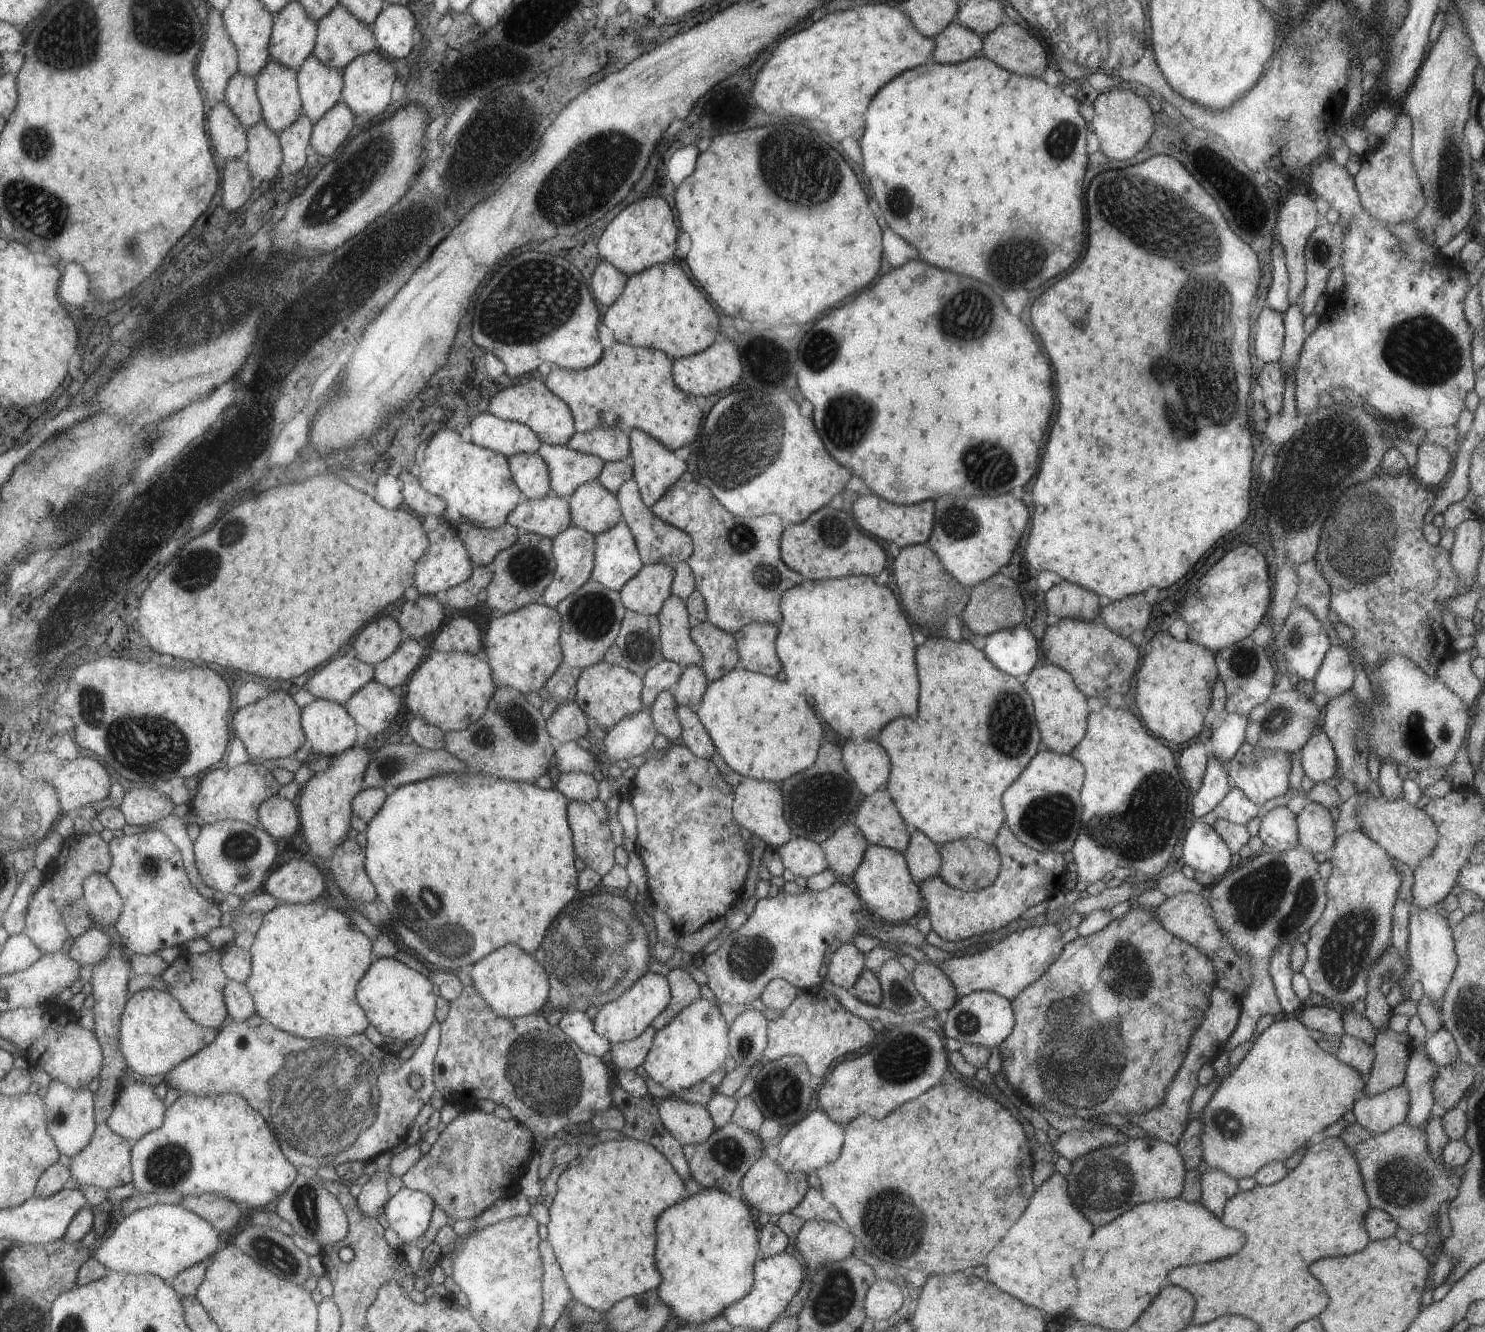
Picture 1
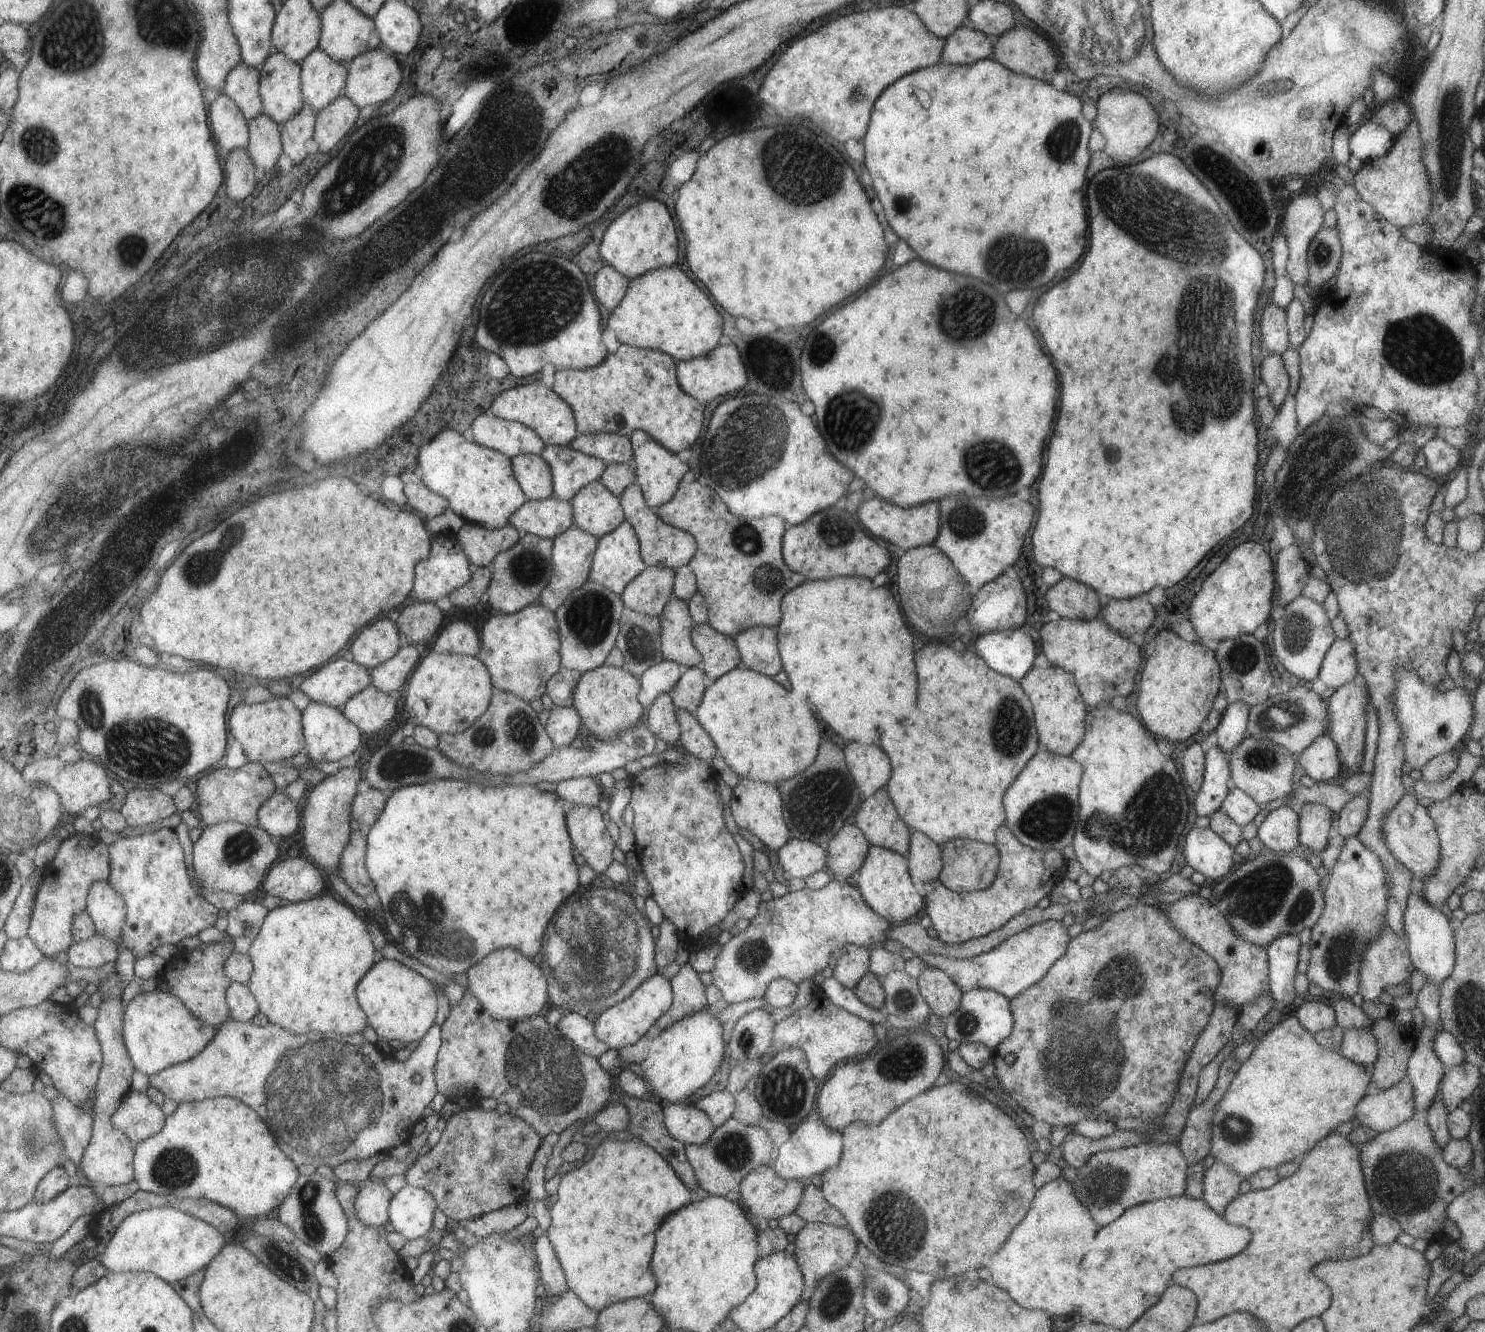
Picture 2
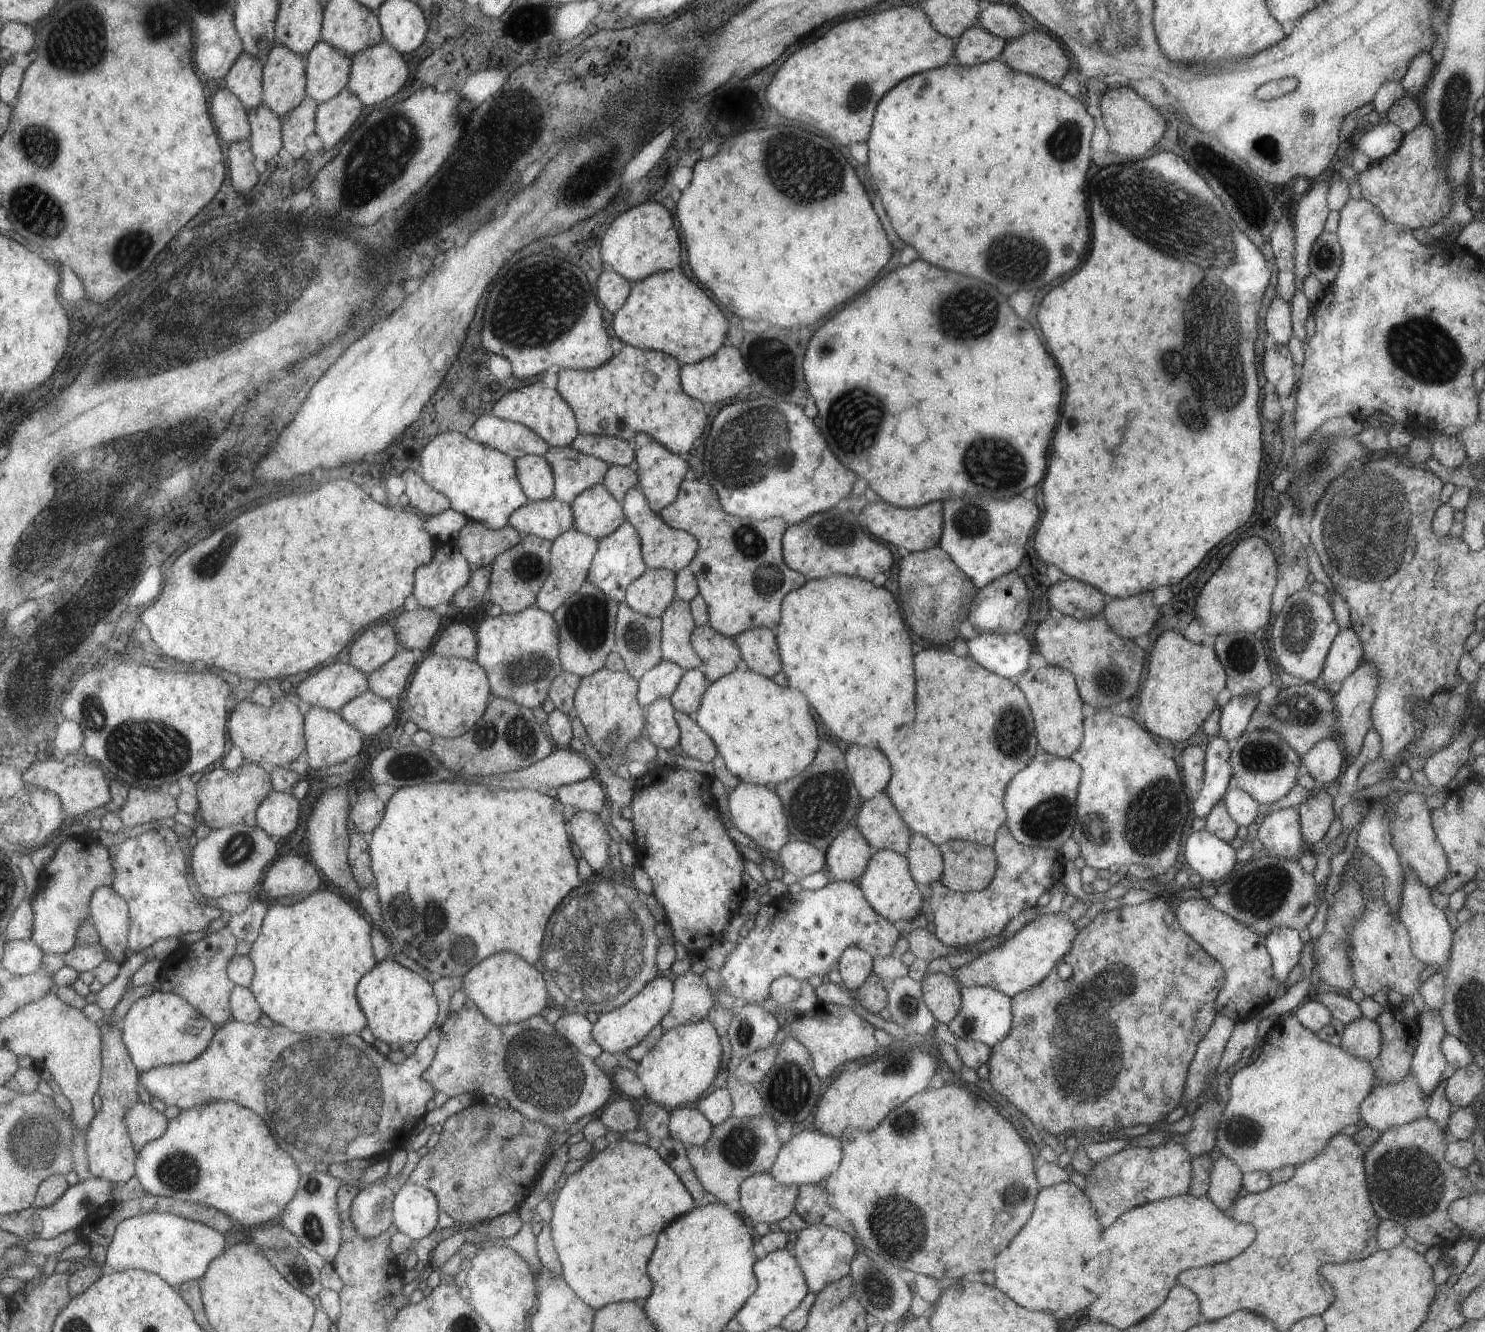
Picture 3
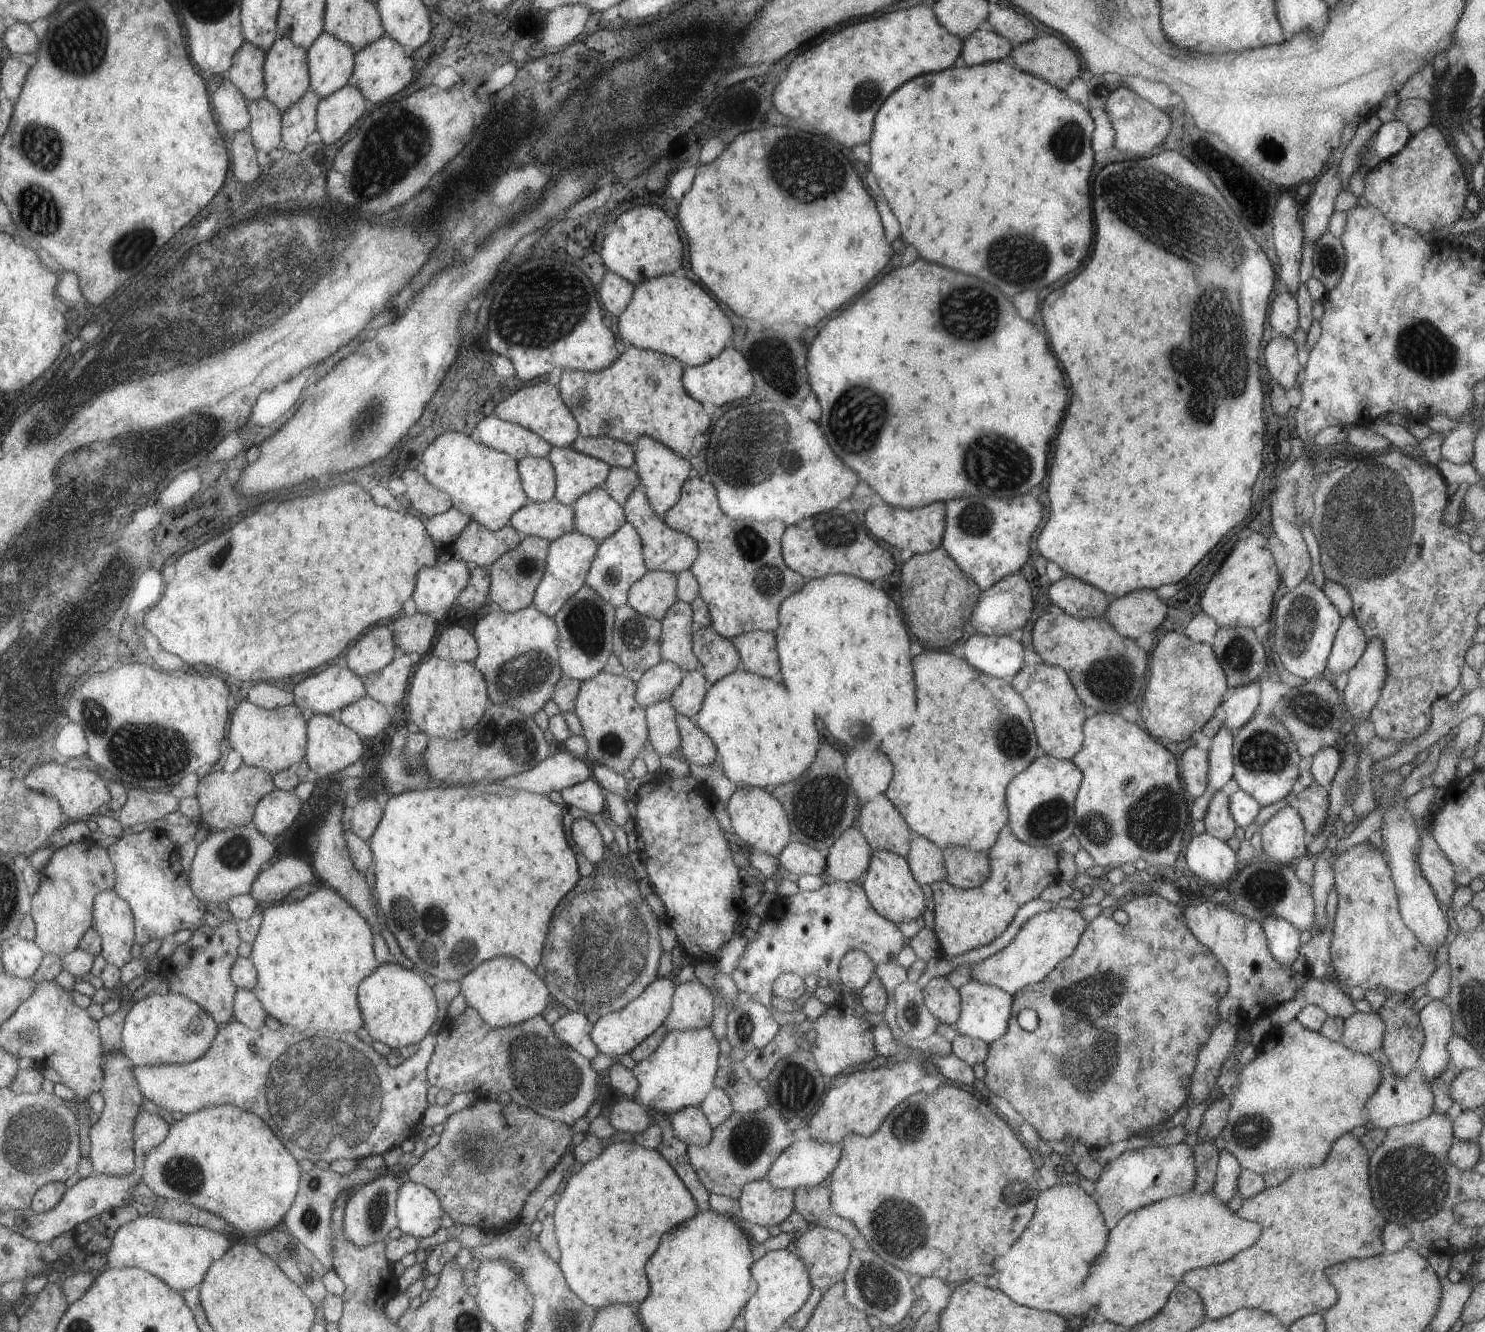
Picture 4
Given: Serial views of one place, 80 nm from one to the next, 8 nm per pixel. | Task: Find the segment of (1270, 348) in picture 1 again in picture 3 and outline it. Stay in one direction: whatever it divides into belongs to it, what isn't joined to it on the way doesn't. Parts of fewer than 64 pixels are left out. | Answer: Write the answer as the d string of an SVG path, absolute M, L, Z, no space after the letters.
M1274 297L1265 312L1265 328L1275 343L1286 345L1292 337L1290 301Z

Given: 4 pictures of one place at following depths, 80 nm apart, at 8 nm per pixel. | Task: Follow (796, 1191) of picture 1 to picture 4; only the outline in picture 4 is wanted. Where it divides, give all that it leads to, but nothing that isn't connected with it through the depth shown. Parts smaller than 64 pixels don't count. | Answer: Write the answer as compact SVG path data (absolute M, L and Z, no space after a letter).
M765 1179L741 1186L737 1199L741 1219L757 1226L779 1225L791 1212L794 1190L773 1188Z

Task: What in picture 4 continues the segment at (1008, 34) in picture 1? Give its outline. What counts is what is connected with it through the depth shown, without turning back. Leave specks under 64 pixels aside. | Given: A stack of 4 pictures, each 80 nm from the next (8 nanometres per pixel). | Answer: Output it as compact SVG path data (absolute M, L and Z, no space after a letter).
M1043 33L1037 35L1033 40L1027 40L1019 46L1013 46L1007 61L1018 70L1041 78L1050 86L1065 91L1065 88L1071 86L1071 80L1078 78L1079 72L1081 72L1081 64L1077 59L1077 54L1069 48L1067 43L1061 42L1055 36Z

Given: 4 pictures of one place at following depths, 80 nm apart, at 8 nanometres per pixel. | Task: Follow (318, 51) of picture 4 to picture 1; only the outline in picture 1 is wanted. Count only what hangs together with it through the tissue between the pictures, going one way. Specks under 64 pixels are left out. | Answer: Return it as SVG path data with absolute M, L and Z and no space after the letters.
M311 53L299 66L296 72L298 93L302 114L314 123L326 110L341 101L342 70L324 65Z

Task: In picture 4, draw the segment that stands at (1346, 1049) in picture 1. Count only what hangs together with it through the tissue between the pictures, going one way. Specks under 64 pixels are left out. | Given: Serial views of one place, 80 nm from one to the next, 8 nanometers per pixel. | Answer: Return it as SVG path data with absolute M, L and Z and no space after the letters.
M1355 1011L1344 1020L1340 1042L1345 1048L1357 1053L1375 1054L1382 1046L1383 1022L1377 1013Z

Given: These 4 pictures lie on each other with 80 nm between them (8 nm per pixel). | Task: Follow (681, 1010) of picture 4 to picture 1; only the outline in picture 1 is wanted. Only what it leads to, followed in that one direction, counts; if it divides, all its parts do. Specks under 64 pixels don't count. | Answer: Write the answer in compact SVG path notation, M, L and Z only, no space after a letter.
M685 958L679 966L667 974L670 988L669 1004L651 1021L651 1026L655 1030L663 1028L673 1017L683 1008L694 1003L699 996L699 985L691 978L687 966L689 958Z

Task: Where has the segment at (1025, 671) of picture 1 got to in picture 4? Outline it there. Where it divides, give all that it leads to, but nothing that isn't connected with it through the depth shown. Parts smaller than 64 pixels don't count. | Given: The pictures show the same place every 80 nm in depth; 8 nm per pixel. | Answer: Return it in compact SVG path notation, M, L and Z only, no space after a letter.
M976 633L962 643L965 662L988 676L1009 680L1024 665L1017 635Z

